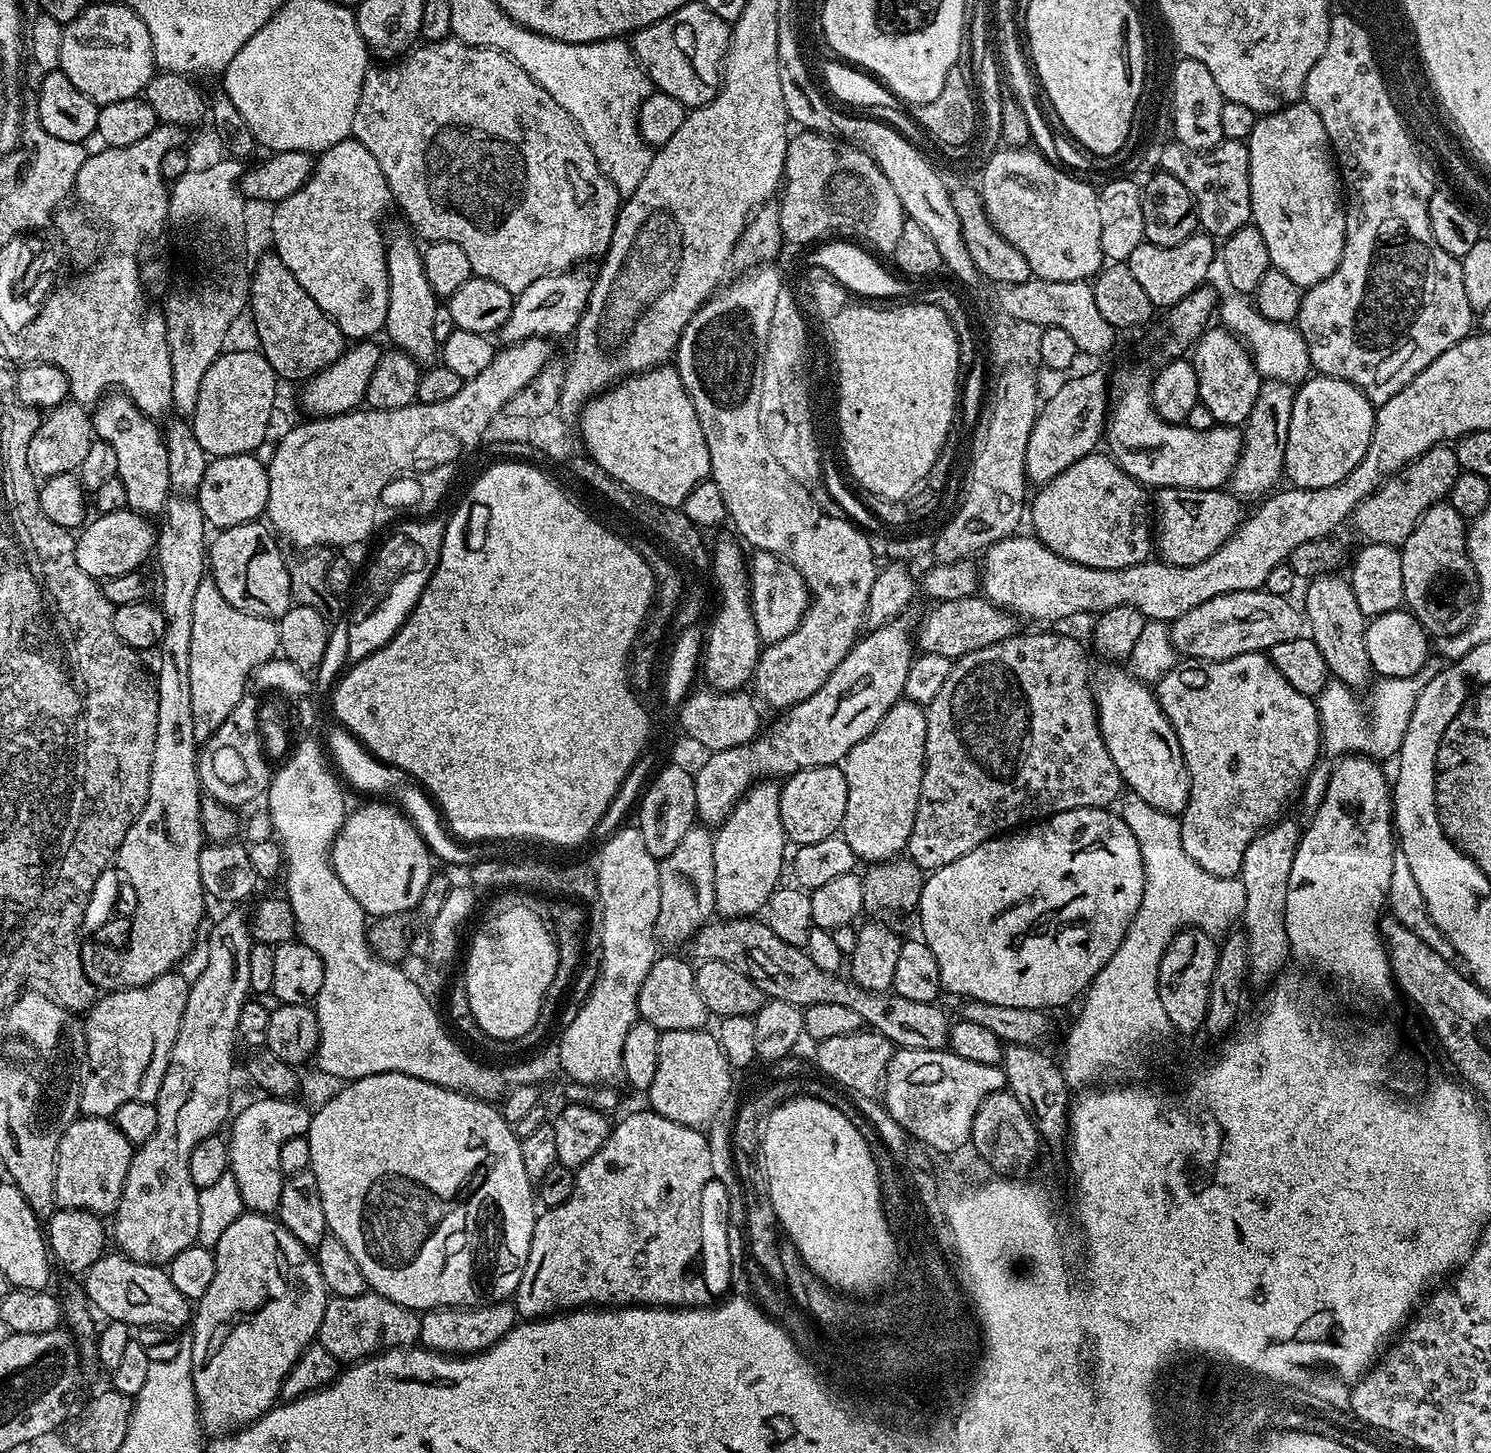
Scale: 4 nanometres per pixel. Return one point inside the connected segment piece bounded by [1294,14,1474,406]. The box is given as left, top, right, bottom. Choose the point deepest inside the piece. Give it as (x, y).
(1396, 301)

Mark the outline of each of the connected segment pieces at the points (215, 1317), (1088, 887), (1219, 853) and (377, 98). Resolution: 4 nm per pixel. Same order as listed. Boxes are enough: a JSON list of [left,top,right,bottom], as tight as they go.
[[190,1211,330,1434],[920,808,1144,1010],[1154,652,1321,878],[352,38,622,286]]

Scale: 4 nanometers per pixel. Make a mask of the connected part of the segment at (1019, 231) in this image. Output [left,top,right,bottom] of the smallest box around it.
[978,146,1106,282]

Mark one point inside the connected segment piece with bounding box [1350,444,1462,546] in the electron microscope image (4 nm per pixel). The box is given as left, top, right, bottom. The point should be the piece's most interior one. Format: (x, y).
(1388, 516)

